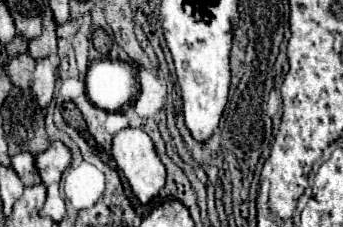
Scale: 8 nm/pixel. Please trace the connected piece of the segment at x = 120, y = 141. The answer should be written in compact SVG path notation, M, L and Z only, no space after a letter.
M126 127L120 133L116 133L114 139L112 139L112 157L114 157L116 165L118 165L118 169L126 175L132 193L138 197L138 201L142 205L146 205L152 197L156 197L158 191L164 187L164 183L166 183L166 169L160 163L160 159L156 155L156 149L152 145L152 139L148 137L146 131Z

